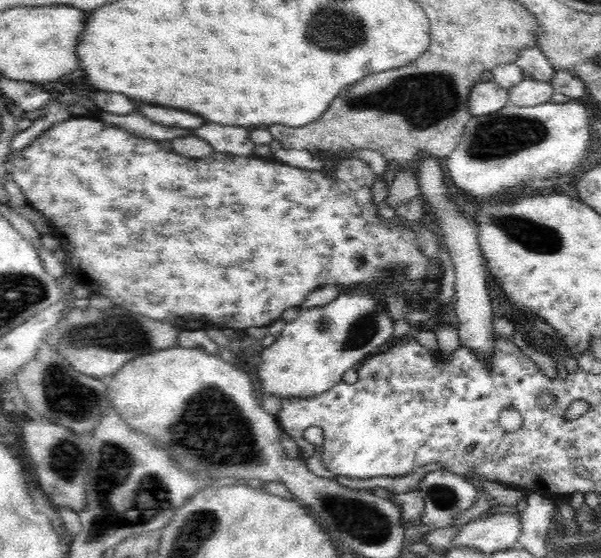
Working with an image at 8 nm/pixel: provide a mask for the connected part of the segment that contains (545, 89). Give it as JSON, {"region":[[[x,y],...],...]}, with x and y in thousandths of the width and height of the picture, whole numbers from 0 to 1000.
{"region":[[[872,140],[845,161],[845,188],[855,192],[889,192],[915,185],[922,158],[915,147]]]}

